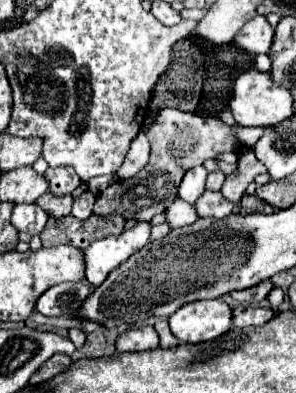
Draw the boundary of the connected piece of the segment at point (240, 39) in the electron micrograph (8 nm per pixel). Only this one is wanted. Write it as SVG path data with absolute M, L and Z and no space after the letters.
M256 16L242 26L234 40L250 54L266 54L274 40L274 28L266 22L264 16Z

